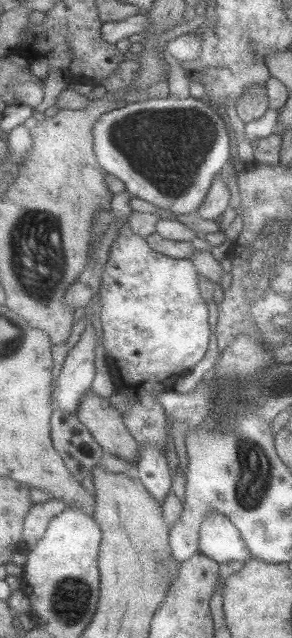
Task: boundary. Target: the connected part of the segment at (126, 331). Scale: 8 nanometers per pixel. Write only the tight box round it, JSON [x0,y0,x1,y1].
[98,224,209,453]

